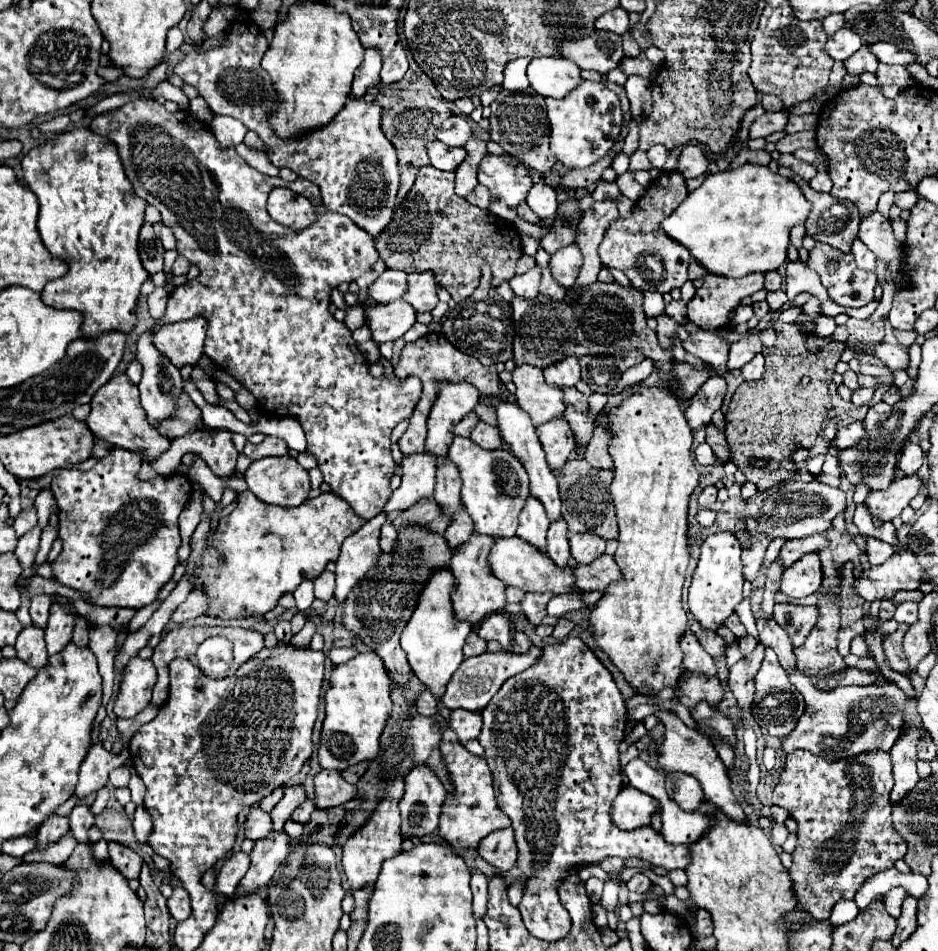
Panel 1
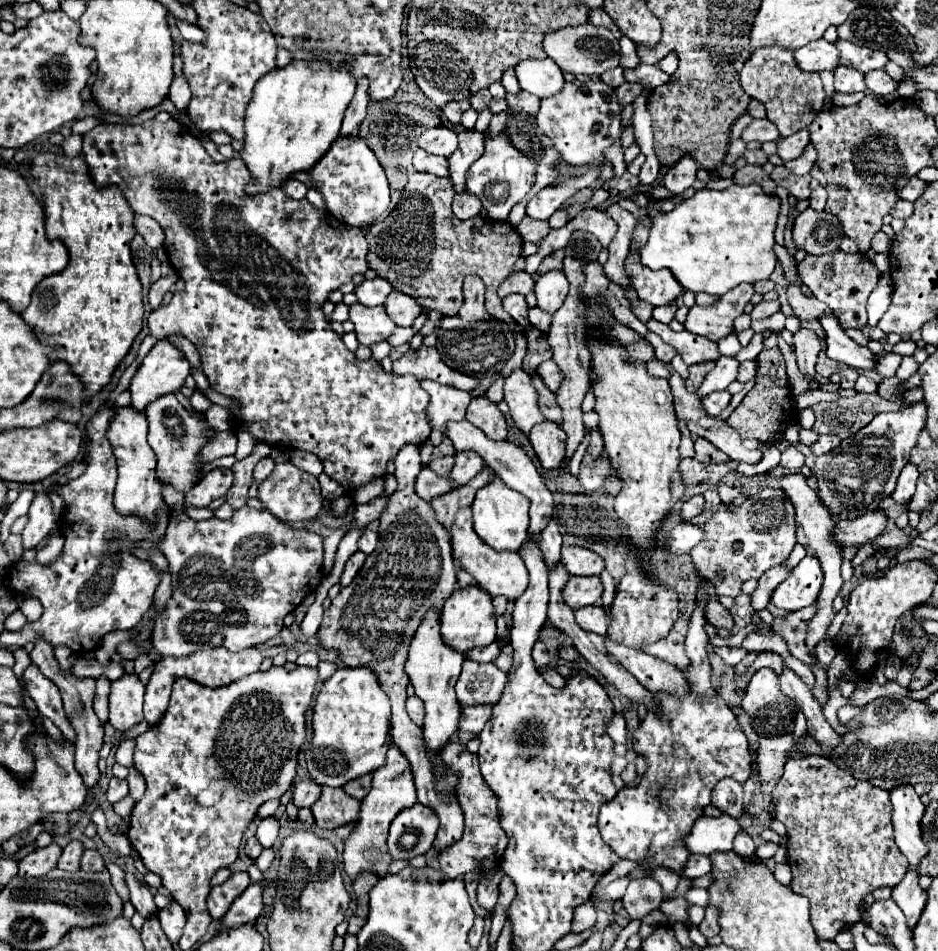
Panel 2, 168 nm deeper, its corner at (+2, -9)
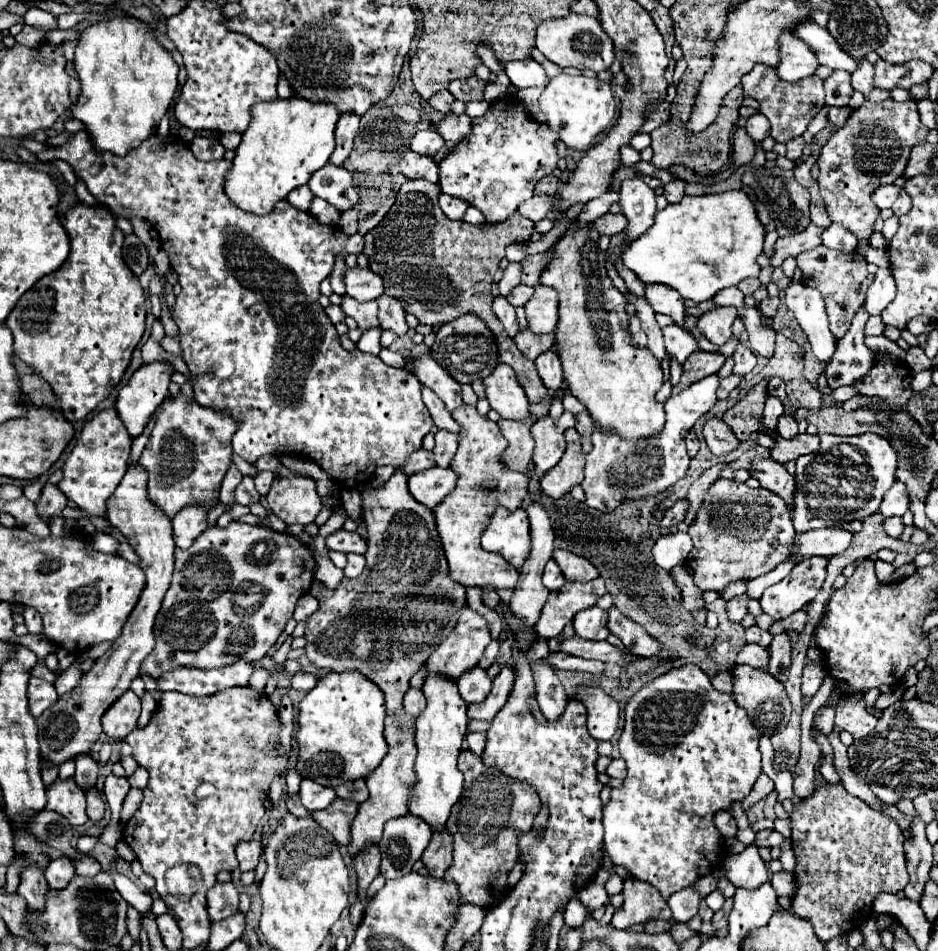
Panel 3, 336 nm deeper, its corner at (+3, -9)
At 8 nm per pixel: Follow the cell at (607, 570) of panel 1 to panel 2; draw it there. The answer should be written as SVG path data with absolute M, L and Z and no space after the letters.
M570 576L566 588L562 588L562 600L576 610L578 606L590 606L602 596L602 582L598 576Z

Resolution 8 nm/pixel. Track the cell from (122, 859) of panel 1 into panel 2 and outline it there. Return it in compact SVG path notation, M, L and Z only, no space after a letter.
M126 874L126 884L130 888L130 902L134 904L136 912L140 912L144 918L152 918L158 912L158 908L150 890L146 890L146 886L142 886L134 874Z

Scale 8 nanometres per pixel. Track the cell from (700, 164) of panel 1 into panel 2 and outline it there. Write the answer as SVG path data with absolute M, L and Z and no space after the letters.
M682 158L664 174L664 184L672 194L684 194L696 180L698 164L692 158Z

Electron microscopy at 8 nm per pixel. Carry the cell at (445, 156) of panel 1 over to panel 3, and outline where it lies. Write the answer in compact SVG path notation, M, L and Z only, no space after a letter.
M407 150L401 160L401 172L407 178L425 178L429 182L439 182L437 170L439 170L439 166L435 164L435 160L431 156L421 156L413 150Z

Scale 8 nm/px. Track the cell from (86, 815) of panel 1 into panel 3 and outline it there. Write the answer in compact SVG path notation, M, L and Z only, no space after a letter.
M67 856L53 858L45 870L49 888L57 888L57 890L65 888L73 876L75 876L75 866L73 866L73 860Z

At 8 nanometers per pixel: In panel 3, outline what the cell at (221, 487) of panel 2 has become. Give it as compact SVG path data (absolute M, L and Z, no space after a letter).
M189 504L181 512L177 512L171 520L175 544L181 548L191 546L193 538L197 538L197 534L201 534L201 530L209 526L207 514L209 514L209 506L205 504Z

